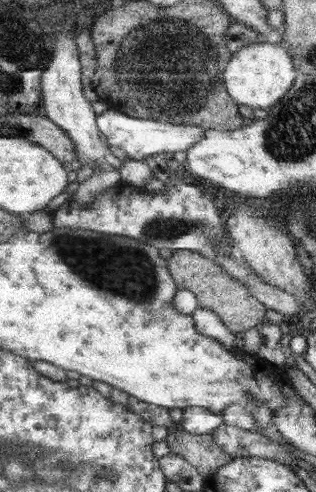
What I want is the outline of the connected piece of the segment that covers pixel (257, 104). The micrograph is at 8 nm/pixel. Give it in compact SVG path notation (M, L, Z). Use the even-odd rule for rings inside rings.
M260 38L258 42L242 47L233 53L233 57L226 65L225 81L227 91L232 98L242 106L250 108L268 108L280 102L293 87L300 75L296 72L295 60L290 52L284 50L280 43L267 43Z

